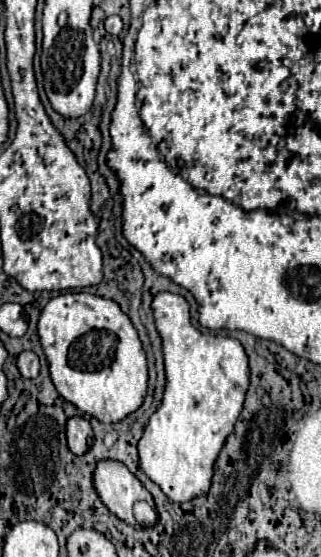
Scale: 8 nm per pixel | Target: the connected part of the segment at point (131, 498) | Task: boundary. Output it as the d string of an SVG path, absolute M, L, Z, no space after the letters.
M99 460L93 472L93 488L97 490L101 502L113 512L117 518L135 526L133 504L137 500L145 500L153 504L151 494L139 482L135 474L127 470L125 464L117 460Z

